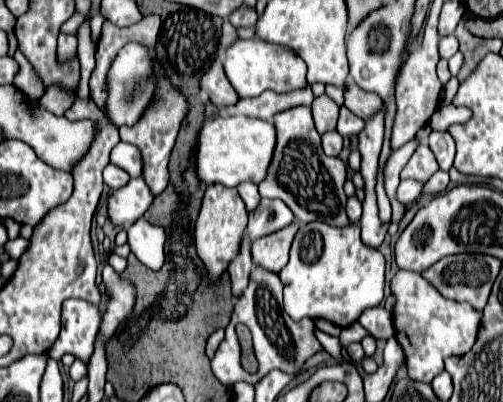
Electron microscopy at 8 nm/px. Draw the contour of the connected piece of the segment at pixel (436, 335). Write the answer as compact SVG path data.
M399 270L399 282L391 282L395 296L393 306L393 326L395 338L405 354L405 368L409 378L431 382L437 374L445 370L445 358L467 354L481 326L481 312L467 302L453 302L443 298L421 274Z

